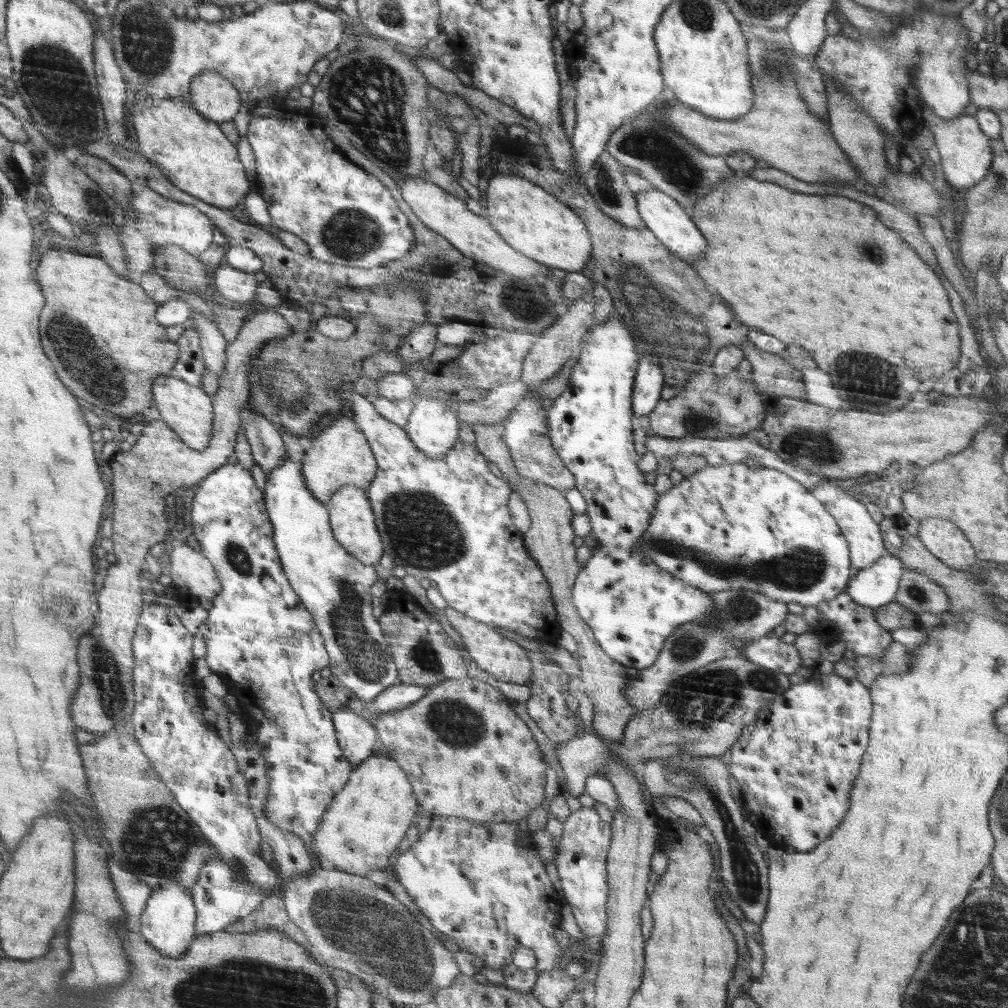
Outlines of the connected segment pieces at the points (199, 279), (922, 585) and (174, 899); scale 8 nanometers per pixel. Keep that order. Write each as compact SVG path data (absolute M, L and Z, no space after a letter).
M166 245L164 248L156 248L156 250L154 250L154 259L155 272L160 275L160 278L163 278L166 283L168 282L174 288L191 293L194 293L194 290L200 290L200 292L208 292L210 283L209 279L206 277L207 269L203 268L203 263L198 257L188 254L179 246Z
M923 577L902 578L893 600L919 616L920 612L942 614L949 611L949 600L938 582Z
M179 884L162 886L158 891L152 892L144 912L140 914L140 933L160 954L166 954L170 958L182 958L187 953L196 932L193 901L194 897L188 892L188 888Z

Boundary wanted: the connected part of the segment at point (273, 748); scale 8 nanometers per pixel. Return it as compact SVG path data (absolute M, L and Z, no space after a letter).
M226 462L224 466L221 466L214 473L203 478L202 482L200 482L200 487L196 490L196 493L194 493L190 516L191 524L193 525L191 532L200 543L202 548L201 553L213 563L223 585L222 592L216 596L205 620L208 632L203 635L206 646L204 660L206 660L208 668L210 668L214 674L217 674L225 680L227 692L236 695L239 704L242 705L240 716L244 722L248 725L256 722L258 731L253 732L253 734L255 742L257 742L257 745L261 748L261 755L265 760L266 774L269 782L268 796L265 802L265 816L267 816L267 819L272 825L278 827L278 829L294 832L294 835L298 835L298 837L302 839L304 847L306 847L308 857L314 862L316 867L321 862L317 858L316 852L314 852L314 844L312 844L315 842L315 832L319 829L320 821L323 820L324 813L327 812L327 808L331 805L336 794L345 787L347 781L350 780L352 772L354 772L354 766L351 766L348 760L344 758L342 749L340 748L338 732L335 730L334 725L334 713L330 712L324 703L322 703L316 690L314 690L314 682L312 682L312 678L310 678L312 672L330 666L330 655L327 653L326 644L323 642L318 626L314 626L314 622L312 622L313 615L311 611L309 611L307 607L302 606L302 599L299 597L299 594L296 594L295 589L291 584L288 584L287 573L283 569L274 542L272 542L272 524L270 524L270 520L268 520L268 514L266 514L264 496L262 496L262 492L256 488L256 482L254 482L252 476L248 474L248 470L244 470L240 463L230 464Z

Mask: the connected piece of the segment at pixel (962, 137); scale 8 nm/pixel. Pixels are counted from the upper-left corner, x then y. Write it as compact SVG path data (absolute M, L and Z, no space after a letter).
M932 112L924 118L928 122L930 132L934 134L935 147L940 154L939 168L946 174L946 183L954 189L967 189L978 184L990 170L993 152L989 146L990 139L980 130L975 116L960 116L951 121L936 118Z

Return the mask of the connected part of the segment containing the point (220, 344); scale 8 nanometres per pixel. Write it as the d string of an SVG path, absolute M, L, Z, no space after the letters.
M192 311L188 325L194 326L195 331L199 334L206 367L220 378L224 372L224 366L226 366L227 342L222 333L217 330L217 323Z

